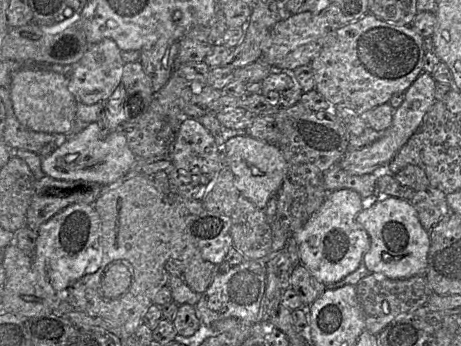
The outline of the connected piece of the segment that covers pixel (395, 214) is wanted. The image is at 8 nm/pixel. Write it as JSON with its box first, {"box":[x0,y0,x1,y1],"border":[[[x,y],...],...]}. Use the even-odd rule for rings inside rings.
{"box":[358,197,430,279],"border":[[[395,197],[379,198],[373,206],[361,211],[358,222],[370,236],[370,247],[362,261],[370,273],[382,274],[389,279],[407,279],[425,274],[430,234],[422,226],[411,201]]]}

